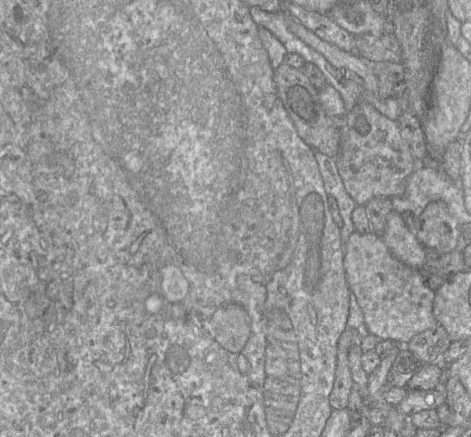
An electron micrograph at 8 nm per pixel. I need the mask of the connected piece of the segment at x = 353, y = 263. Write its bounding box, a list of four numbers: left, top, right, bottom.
[343,232,437,346]

